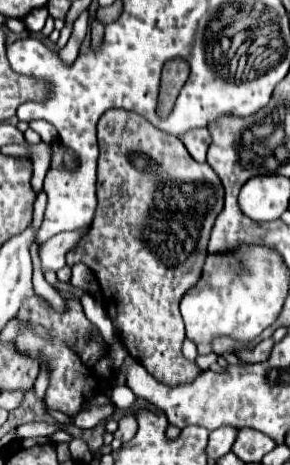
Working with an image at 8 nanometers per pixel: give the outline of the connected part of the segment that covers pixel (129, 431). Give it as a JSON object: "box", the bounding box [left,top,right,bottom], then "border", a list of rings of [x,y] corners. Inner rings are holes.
{"box":[113,415,137,443],"border":[[[127,415],[119,421],[119,429],[113,433],[113,437],[123,443],[123,441],[129,441],[135,435],[135,431],[137,431],[137,421],[133,415]]]}

